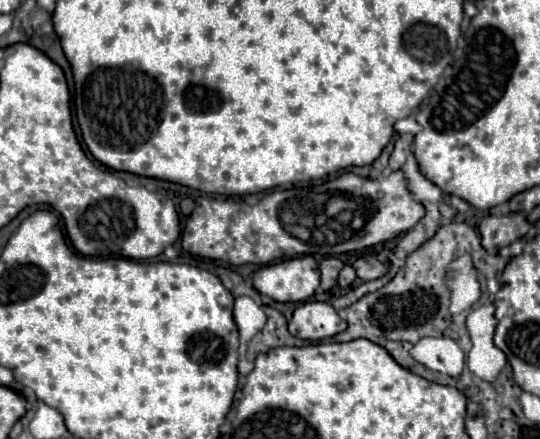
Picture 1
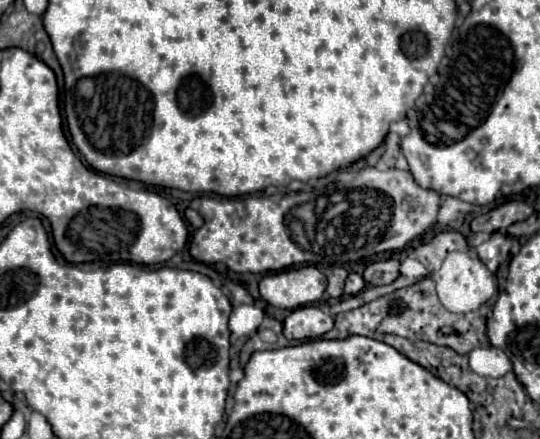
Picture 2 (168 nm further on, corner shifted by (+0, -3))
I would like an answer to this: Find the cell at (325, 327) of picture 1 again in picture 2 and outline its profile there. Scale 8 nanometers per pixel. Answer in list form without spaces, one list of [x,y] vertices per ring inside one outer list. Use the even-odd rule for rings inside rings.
[[[318,305],[296,308],[284,320],[284,336],[288,340],[310,340],[332,330],[334,318]]]

